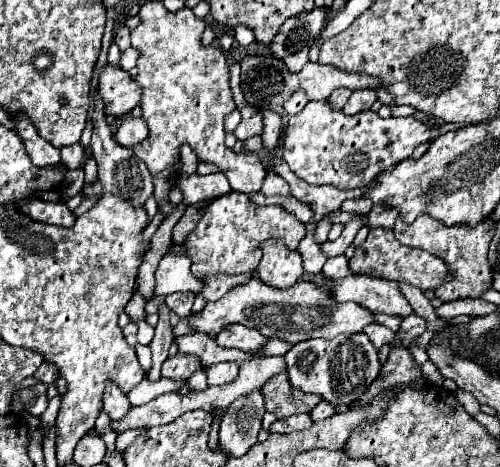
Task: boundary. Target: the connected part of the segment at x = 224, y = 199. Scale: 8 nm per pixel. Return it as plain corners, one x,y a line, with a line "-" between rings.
229,192
205,204
203,218
187,234
183,246
191,258
191,274
195,278
217,274
249,274
261,260
261,244
267,240
283,240
287,248
297,250
307,228
295,214
281,206
257,206
241,192

